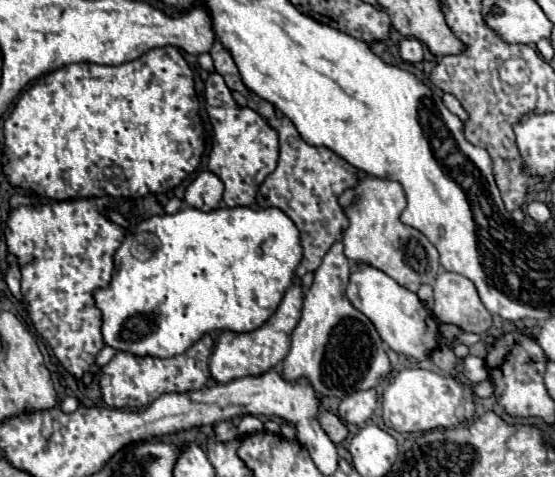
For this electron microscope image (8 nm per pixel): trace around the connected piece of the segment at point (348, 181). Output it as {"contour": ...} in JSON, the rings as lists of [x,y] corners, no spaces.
{"contour":[[[219,40],[213,44],[209,54],[211,54],[213,62],[215,62],[215,70],[223,76],[225,84],[231,90],[241,92],[247,98],[247,106],[251,110],[255,110],[257,114],[261,114],[267,120],[267,124],[279,136],[279,162],[277,162],[277,168],[261,182],[255,202],[259,206],[263,204],[263,208],[275,206],[275,208],[283,210],[295,222],[295,226],[299,228],[301,244],[303,244],[303,260],[301,260],[301,264],[297,268],[297,276],[303,278],[307,272],[315,272],[317,266],[321,264],[321,258],[329,250],[329,246],[333,242],[341,240],[341,234],[343,234],[343,228],[345,228],[345,214],[343,214],[337,198],[339,198],[341,190],[357,184],[357,180],[359,180],[357,178],[357,170],[347,160],[337,156],[333,150],[329,150],[325,146],[307,144],[299,136],[299,132],[293,126],[293,122],[289,122],[289,118],[285,118],[285,116],[283,118],[275,118],[275,108],[243,86],[241,76],[237,74],[237,66],[235,66],[233,58],[221,46]]]}

